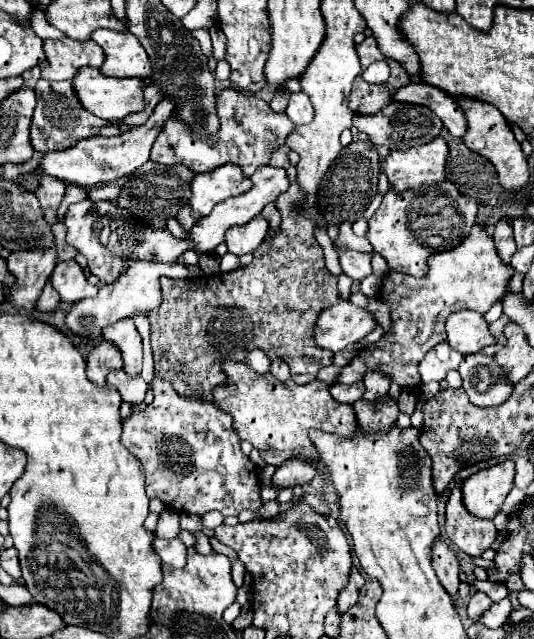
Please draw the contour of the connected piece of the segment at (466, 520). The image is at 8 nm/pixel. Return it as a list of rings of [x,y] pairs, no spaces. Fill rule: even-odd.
[[[457,482],[447,500],[445,532],[447,532],[447,538],[459,550],[463,550],[469,556],[481,556],[481,552],[487,550],[495,540],[497,530],[493,526],[493,520],[477,518],[465,508],[461,498],[461,488],[463,484]]]

